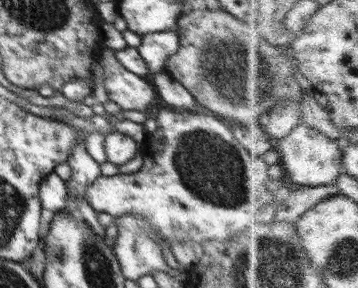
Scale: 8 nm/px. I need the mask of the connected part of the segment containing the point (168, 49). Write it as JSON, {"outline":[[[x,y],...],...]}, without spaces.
{"outline":[[[162,31],[148,34],[139,45],[138,53],[147,63],[151,76],[164,71],[165,62],[179,48],[177,31]]]}

